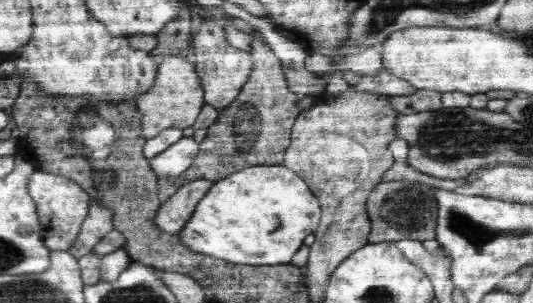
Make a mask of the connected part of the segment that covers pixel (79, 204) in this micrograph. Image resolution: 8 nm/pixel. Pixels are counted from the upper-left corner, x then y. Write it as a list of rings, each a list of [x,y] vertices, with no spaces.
[[[34,169],[29,178],[28,189],[35,201],[44,245],[50,251],[68,250],[89,215],[90,195],[76,182],[41,169]]]

